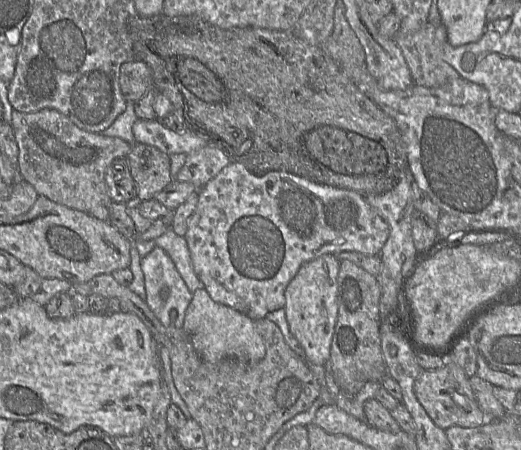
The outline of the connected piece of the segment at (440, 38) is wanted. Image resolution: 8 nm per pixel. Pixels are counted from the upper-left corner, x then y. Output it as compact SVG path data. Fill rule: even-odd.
M427 22L422 28L412 33L399 33L398 31L393 39L403 53L414 84L427 88L435 88L460 77L443 60L443 47L447 41L447 31L443 23L433 25Z

